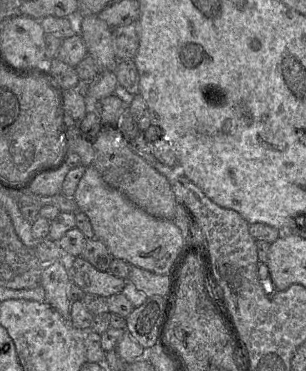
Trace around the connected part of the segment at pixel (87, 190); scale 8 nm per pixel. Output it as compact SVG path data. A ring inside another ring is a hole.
M93 166L86 168L74 194L78 212L84 213L90 220L94 238L102 241L114 259L120 259L131 266L150 271L158 275L171 275L177 267L185 249L182 233L173 220L154 217L128 200L119 191L110 188Z

